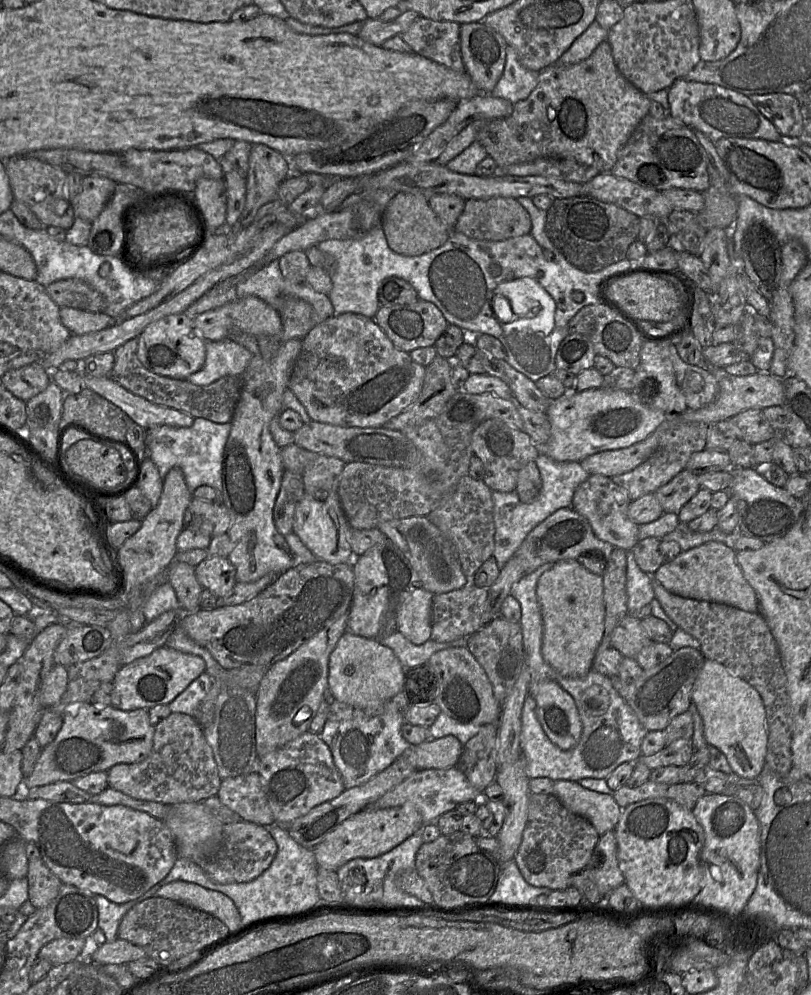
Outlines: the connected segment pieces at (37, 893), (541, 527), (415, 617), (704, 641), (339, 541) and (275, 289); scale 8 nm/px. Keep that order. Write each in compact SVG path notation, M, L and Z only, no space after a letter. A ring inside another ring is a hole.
M42 858L28 860L28 901L36 908L47 906L58 895L62 882Z
M565 507L551 514L529 532L514 556L521 560L525 575L534 572L544 564L556 563L562 560L577 560L590 551L600 551L606 562L613 550L614 547L610 543L599 539L595 535L584 516L573 507Z
M415 589L398 610L397 630L416 645L431 640L433 598L431 592Z
M653 576L651 583L655 599L665 613L700 642L704 658L722 664L759 693L765 709L767 731L765 767L787 774L792 768L790 700L778 647L763 616L759 612L746 612L726 604L683 598L666 590Z
M306 493L296 505L293 531L317 559L330 564L353 563L355 554L347 539L349 524L345 516L338 495L320 500Z
M278 260L239 274L236 286L237 298L255 296L280 312L286 298L297 298L311 304L323 321L335 314L328 295L315 291L306 283L293 283L283 277Z

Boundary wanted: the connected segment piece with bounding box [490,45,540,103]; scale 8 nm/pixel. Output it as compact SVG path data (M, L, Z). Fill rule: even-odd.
M507 45L503 74L490 95L512 103L524 100L536 87L539 74L522 66L515 49Z

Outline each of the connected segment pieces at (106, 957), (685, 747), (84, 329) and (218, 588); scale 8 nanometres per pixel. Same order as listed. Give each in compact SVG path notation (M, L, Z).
M119 939L106 942L92 955L92 962L101 966L106 964L127 964L148 957L146 951L127 940Z
M679 739L653 755L641 755L637 761L645 764L651 771L666 766L684 766L694 752L692 740Z
M61 307L59 315L63 325L74 335L83 335L104 330L116 320L104 312L90 312L72 307Z
M208 556L195 567L195 576L204 589L224 598L236 584L236 570L227 557Z

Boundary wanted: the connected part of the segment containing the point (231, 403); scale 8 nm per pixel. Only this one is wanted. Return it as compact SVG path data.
M135 338L114 351L115 363L109 376L111 379L154 404L188 413L193 418L205 418L220 424L231 423L241 393L241 375L225 376L206 386L195 385L188 380L161 376L148 370L139 360L137 350L138 339Z

